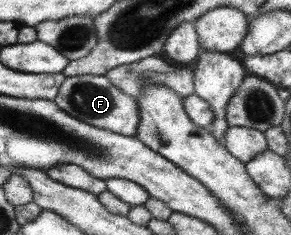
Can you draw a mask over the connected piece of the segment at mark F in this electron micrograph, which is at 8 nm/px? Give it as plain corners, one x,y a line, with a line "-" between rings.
87,74
66,77
61,82
53,102
67,115
79,121
87,122
99,129
111,130
111,132
119,133
122,136
134,136
137,123
139,123
139,112
137,112
135,99
119,91
102,75

